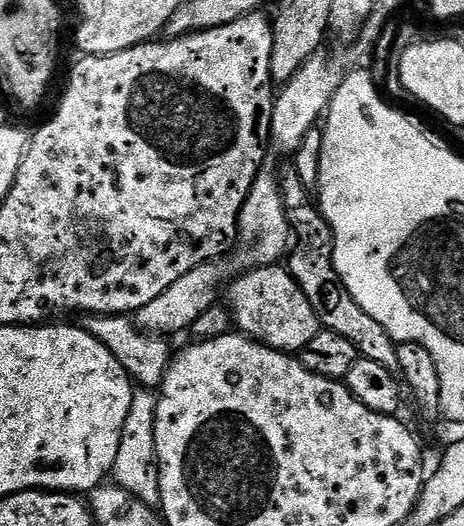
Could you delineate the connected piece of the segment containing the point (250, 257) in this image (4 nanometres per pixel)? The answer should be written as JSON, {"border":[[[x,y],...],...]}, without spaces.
{"border":[[[270,169],[260,171],[258,177],[253,181],[253,185],[247,194],[245,205],[239,214],[239,234],[237,242],[232,246],[226,257],[220,257],[209,263],[197,265],[197,269],[193,269],[189,273],[185,273],[185,277],[181,277],[181,281],[173,281],[173,285],[169,285],[169,289],[165,289],[165,293],[161,293],[161,297],[157,297],[157,301],[149,301],[149,305],[145,305],[137,312],[137,322],[144,331],[158,333],[164,337],[171,337],[174,331],[186,332],[193,325],[193,321],[197,321],[197,317],[201,317],[201,313],[205,313],[205,309],[216,306],[219,295],[219,286],[223,282],[234,280],[236,277],[255,270],[256,267],[269,267],[280,262],[279,259],[288,254],[289,248],[293,243],[293,232],[291,230],[291,219],[287,215],[287,206],[283,200],[283,188],[281,179],[278,174],[274,175]]]}

